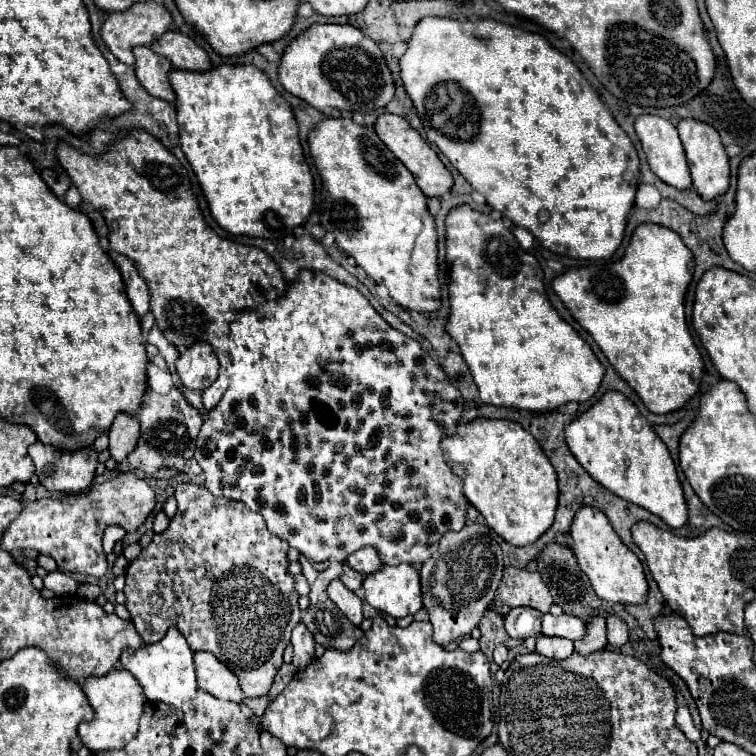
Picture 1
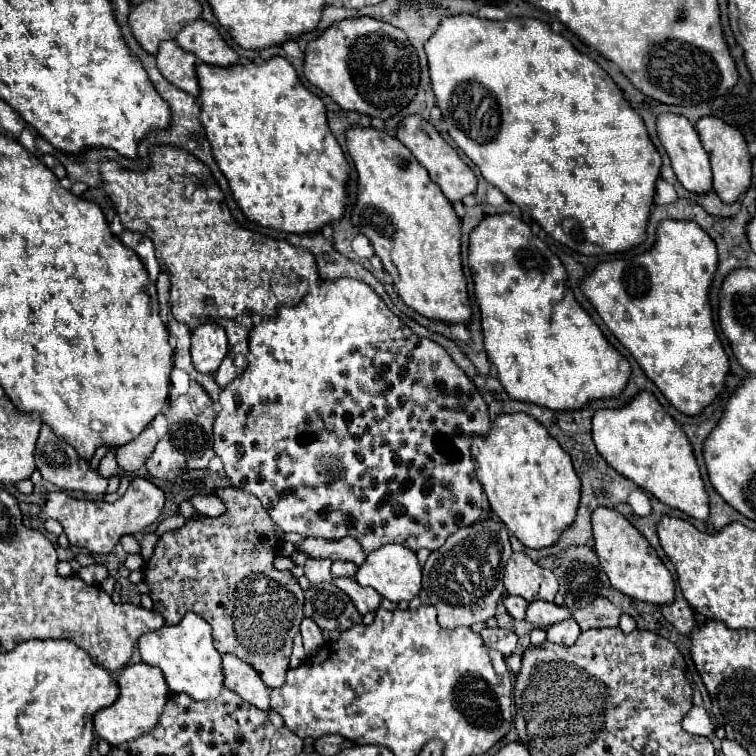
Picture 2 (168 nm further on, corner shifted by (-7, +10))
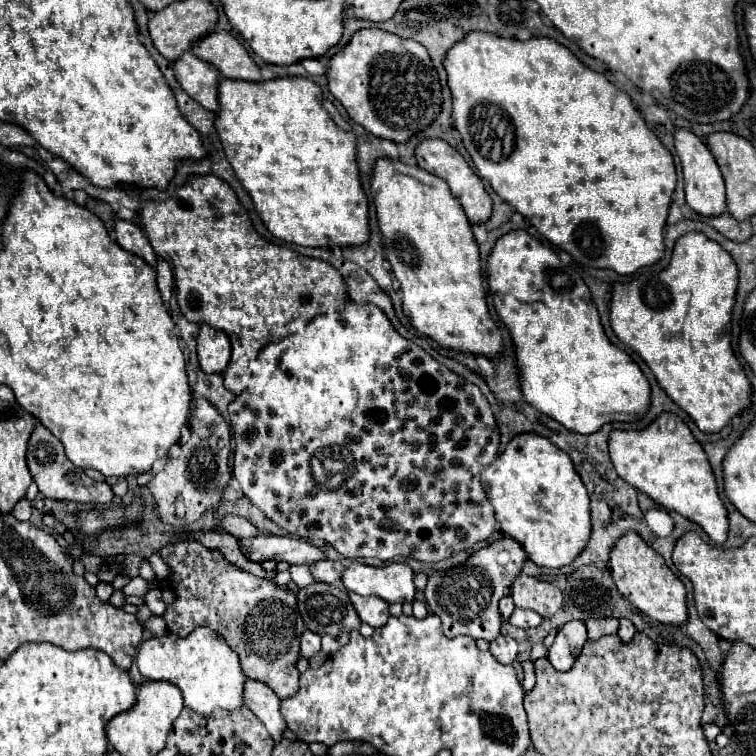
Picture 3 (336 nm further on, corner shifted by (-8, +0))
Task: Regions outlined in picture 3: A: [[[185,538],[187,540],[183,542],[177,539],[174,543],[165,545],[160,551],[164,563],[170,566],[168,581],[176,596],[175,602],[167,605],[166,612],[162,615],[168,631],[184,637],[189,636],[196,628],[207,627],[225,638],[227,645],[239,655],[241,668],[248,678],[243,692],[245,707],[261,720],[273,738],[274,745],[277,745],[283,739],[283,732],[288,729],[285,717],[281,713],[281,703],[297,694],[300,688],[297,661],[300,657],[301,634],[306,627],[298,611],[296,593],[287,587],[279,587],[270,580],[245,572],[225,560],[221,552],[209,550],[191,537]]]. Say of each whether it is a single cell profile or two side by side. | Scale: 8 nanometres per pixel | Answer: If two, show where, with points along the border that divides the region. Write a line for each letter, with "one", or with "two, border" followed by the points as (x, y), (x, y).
A: two, border (248, 679), (261, 681), (282, 700)

